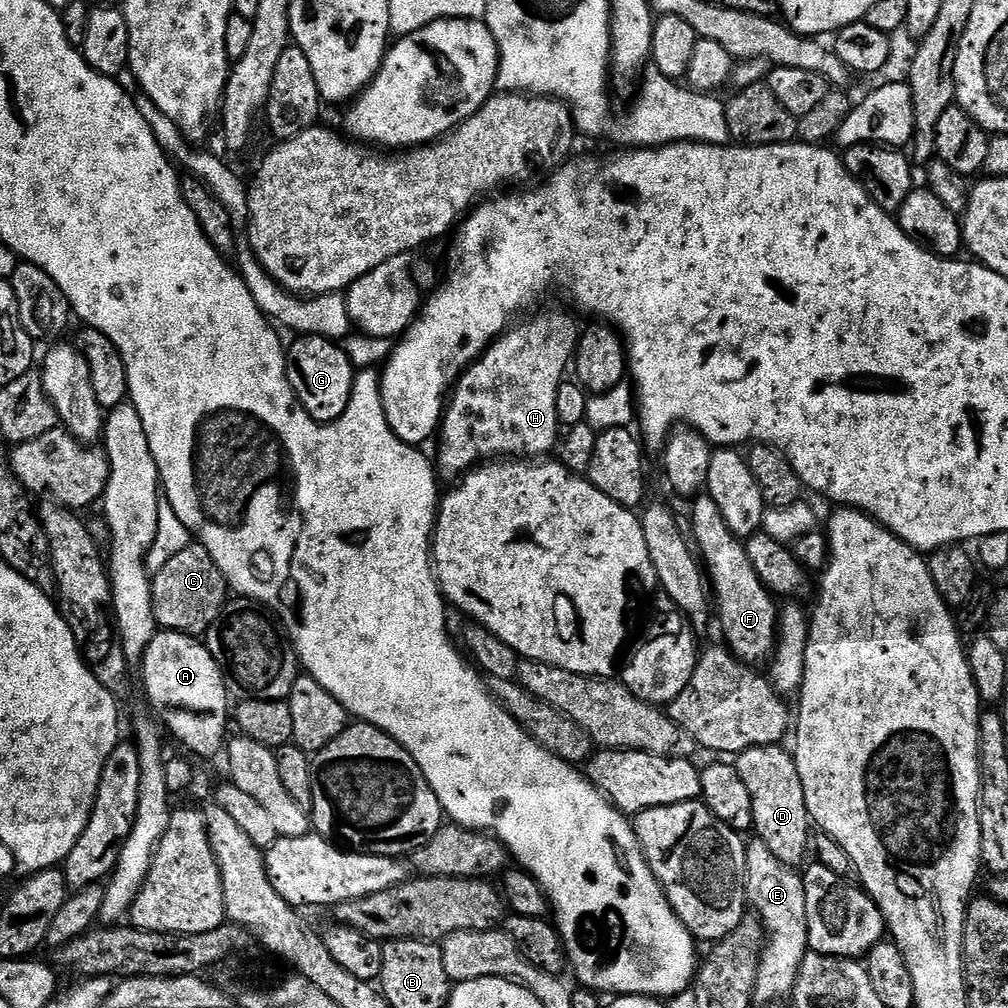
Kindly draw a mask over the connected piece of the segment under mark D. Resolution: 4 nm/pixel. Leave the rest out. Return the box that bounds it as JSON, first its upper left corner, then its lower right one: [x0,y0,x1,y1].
[734,744,810,866]

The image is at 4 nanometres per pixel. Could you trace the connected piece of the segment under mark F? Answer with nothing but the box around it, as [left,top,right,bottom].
[690,495,778,666]

